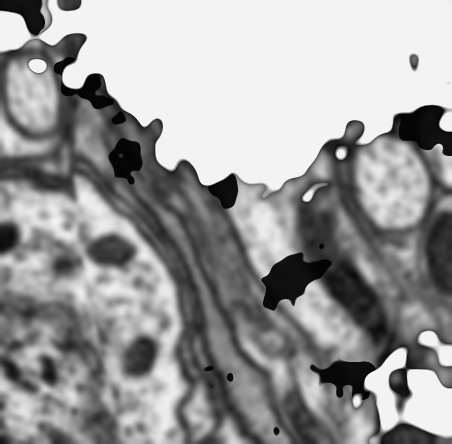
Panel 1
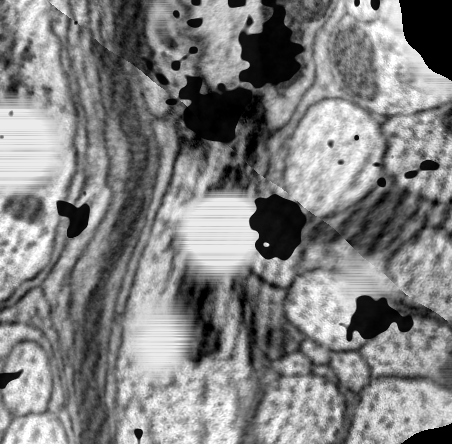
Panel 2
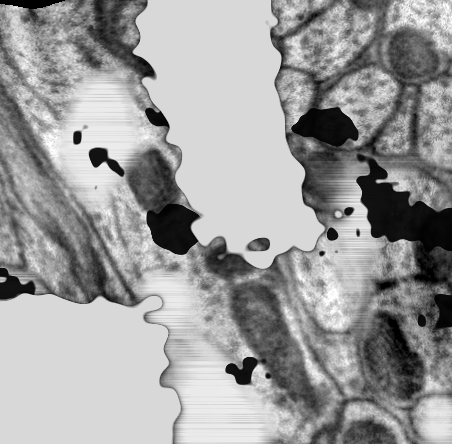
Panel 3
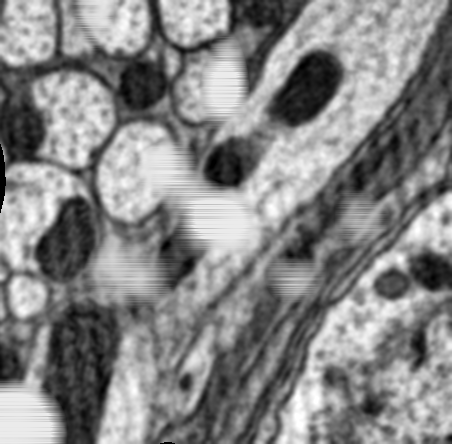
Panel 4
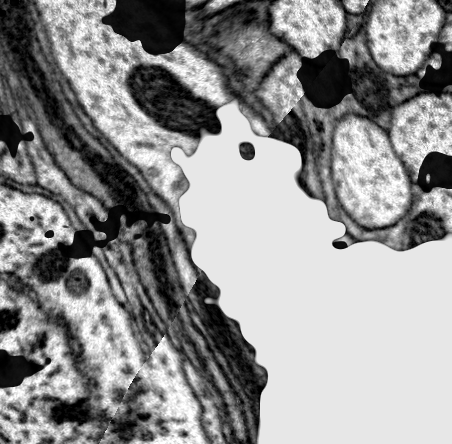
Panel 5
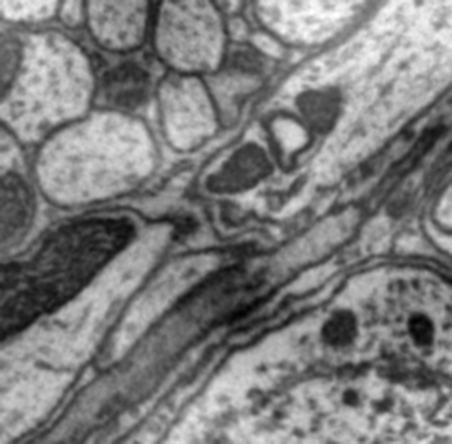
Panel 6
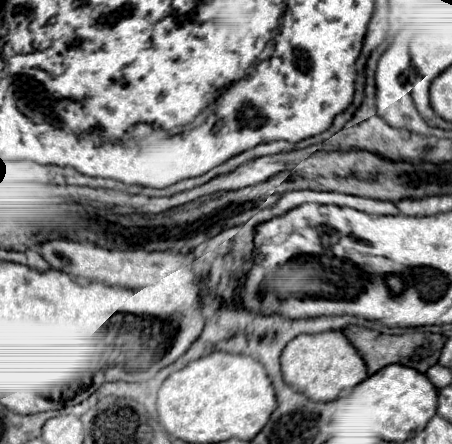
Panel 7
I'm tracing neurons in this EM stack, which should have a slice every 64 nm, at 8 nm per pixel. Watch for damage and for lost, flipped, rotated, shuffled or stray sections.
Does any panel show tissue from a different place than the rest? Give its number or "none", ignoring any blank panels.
none

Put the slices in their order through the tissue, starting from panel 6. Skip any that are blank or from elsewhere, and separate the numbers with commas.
6, 7, 2, 5, 4, 3, 1

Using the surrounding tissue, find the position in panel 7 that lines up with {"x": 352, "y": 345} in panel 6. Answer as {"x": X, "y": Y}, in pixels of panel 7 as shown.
{"x": 248, "y": 106}

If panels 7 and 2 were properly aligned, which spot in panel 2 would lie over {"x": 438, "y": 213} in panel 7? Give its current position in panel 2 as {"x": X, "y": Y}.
{"x": 120, "y": 350}

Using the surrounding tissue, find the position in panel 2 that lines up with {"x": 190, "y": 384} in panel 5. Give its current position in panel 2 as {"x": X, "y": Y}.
{"x": 53, "y": 21}

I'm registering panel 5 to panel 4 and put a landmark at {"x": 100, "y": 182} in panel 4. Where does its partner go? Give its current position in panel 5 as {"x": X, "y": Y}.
{"x": 404, "y": 195}

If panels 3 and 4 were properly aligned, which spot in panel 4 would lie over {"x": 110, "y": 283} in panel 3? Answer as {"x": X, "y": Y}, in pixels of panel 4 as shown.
{"x": 343, "y": 193}

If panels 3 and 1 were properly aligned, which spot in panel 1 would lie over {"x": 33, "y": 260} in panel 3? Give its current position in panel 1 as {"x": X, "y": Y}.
{"x": 80, "y": 137}

